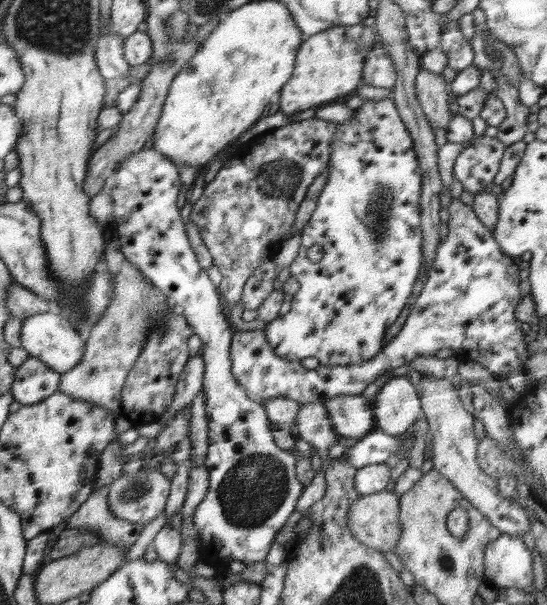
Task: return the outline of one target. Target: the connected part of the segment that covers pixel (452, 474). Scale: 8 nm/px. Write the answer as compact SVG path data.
M422 374L420 385L422 417L426 418L429 424L428 432L433 435L433 469L448 478L468 498L472 506L481 511L481 514L497 526L501 533L522 538L526 531L530 531L528 513L520 505L503 498L497 489L498 479L487 475L478 464L478 440L473 432L475 415L464 408L459 392L455 390L452 381L447 380L446 377L436 379Z

